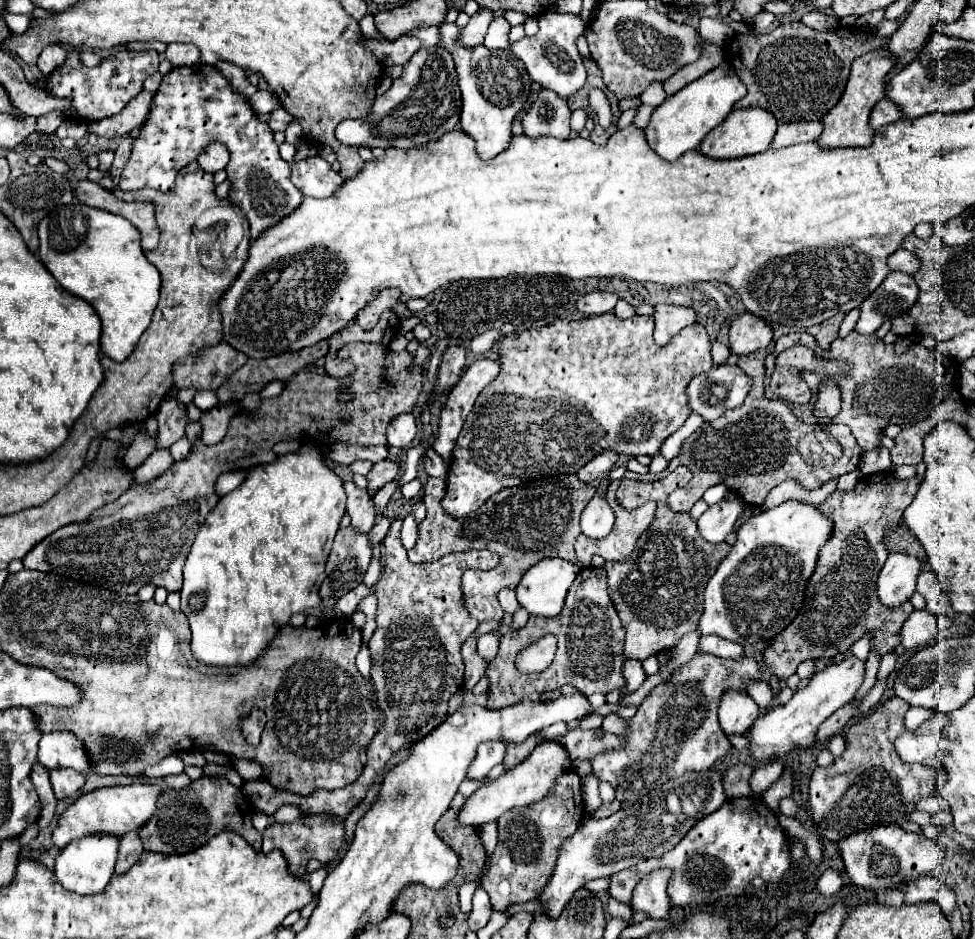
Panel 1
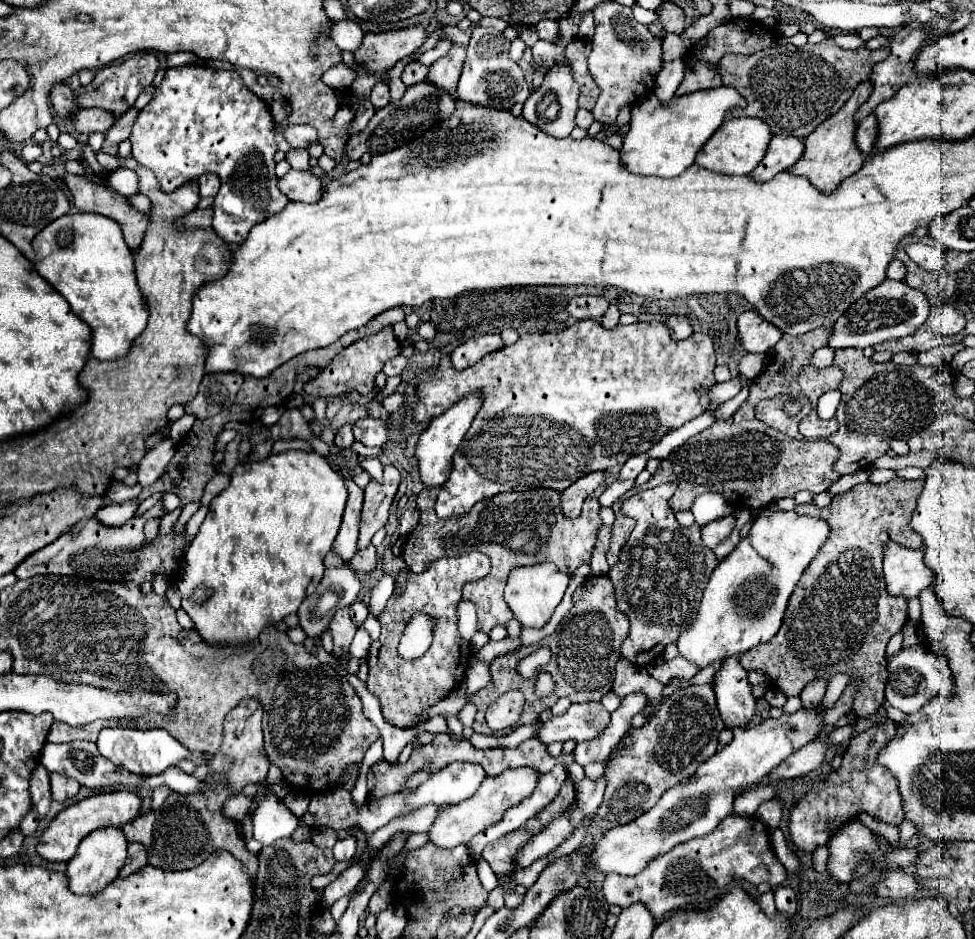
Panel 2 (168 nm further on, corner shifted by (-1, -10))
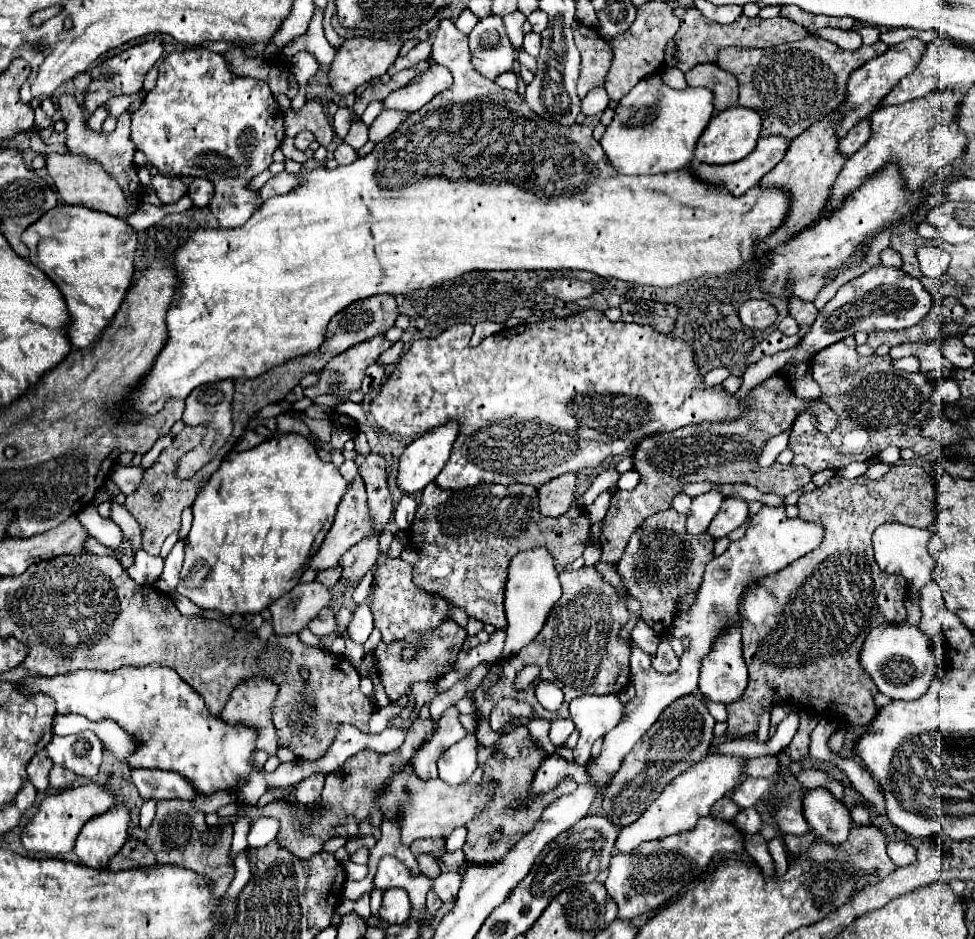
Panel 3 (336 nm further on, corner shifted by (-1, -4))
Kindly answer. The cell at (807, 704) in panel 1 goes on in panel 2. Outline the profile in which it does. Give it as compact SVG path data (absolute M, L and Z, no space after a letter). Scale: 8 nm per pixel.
M823 707L801 709L793 715L783 713L781 719L765 719L759 725L747 729L733 729L735 739L721 747L711 759L703 761L691 779L671 787L663 793L659 803L643 813L639 819L613 827L599 841L595 841L591 851L591 865L601 873L619 873L619 875L637 875L647 867L651 859L663 855L679 843L685 843L695 837L711 833L719 821L731 815L735 793L741 793L757 783L761 783L767 773L777 767L783 759L795 753L799 747L811 743L821 731L821 713Z

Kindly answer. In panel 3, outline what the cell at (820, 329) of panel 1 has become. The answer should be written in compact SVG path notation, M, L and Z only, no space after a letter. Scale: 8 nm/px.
M775 373L747 395L743 417L737 417L735 421L705 421L699 425L687 425L683 429L659 433L641 441L633 453L633 463L641 475L641 481L633 491L613 493L611 507L605 515L605 527L601 529L601 561L607 565L615 565L621 559L635 527L655 511L669 509L671 501L685 489L687 483L745 483L757 487L761 493L777 493L781 497L787 497L789 493L805 487L813 477L813 473L809 473L807 467L773 465L769 469L763 469L757 463L757 457L767 445L767 441L787 431L795 417L799 417L799 413L813 413L817 427L837 427L835 413L827 405L823 405L823 401L799 399L797 393L791 389L789 377Z

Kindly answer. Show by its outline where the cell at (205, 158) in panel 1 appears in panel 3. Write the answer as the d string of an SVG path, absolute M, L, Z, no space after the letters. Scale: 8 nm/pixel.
M197 177L189 183L189 197L197 207L205 207L213 197L213 185L205 177Z

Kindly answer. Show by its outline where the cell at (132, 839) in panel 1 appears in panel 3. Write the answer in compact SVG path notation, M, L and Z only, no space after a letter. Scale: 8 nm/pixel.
M129 839L123 849L109 861L111 871L123 871L123 869L133 869L133 867L151 867L155 865L155 855L151 853L151 849L147 849L147 845L143 845L143 841L137 839Z

